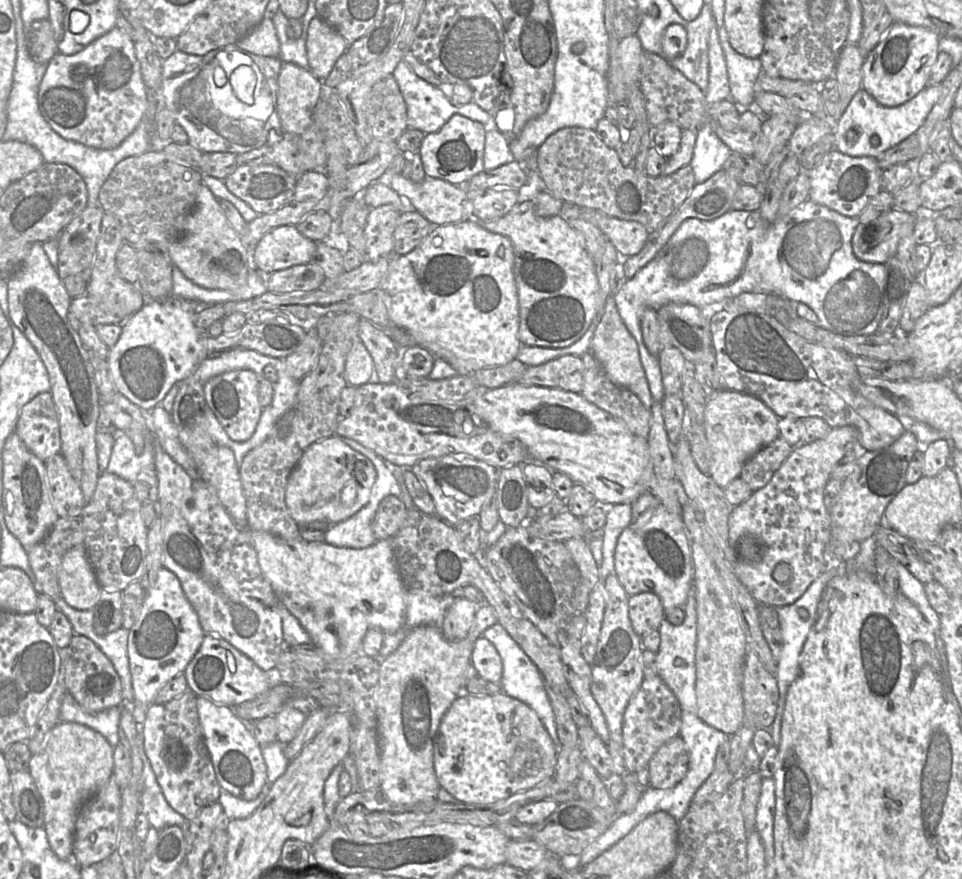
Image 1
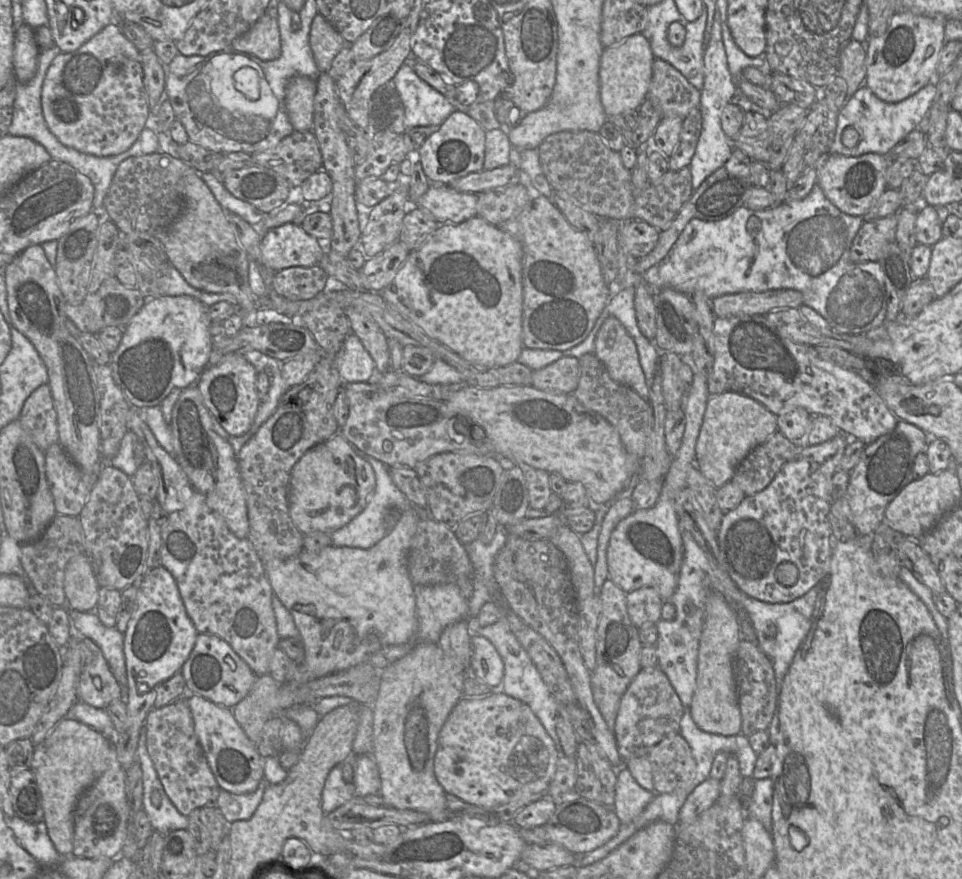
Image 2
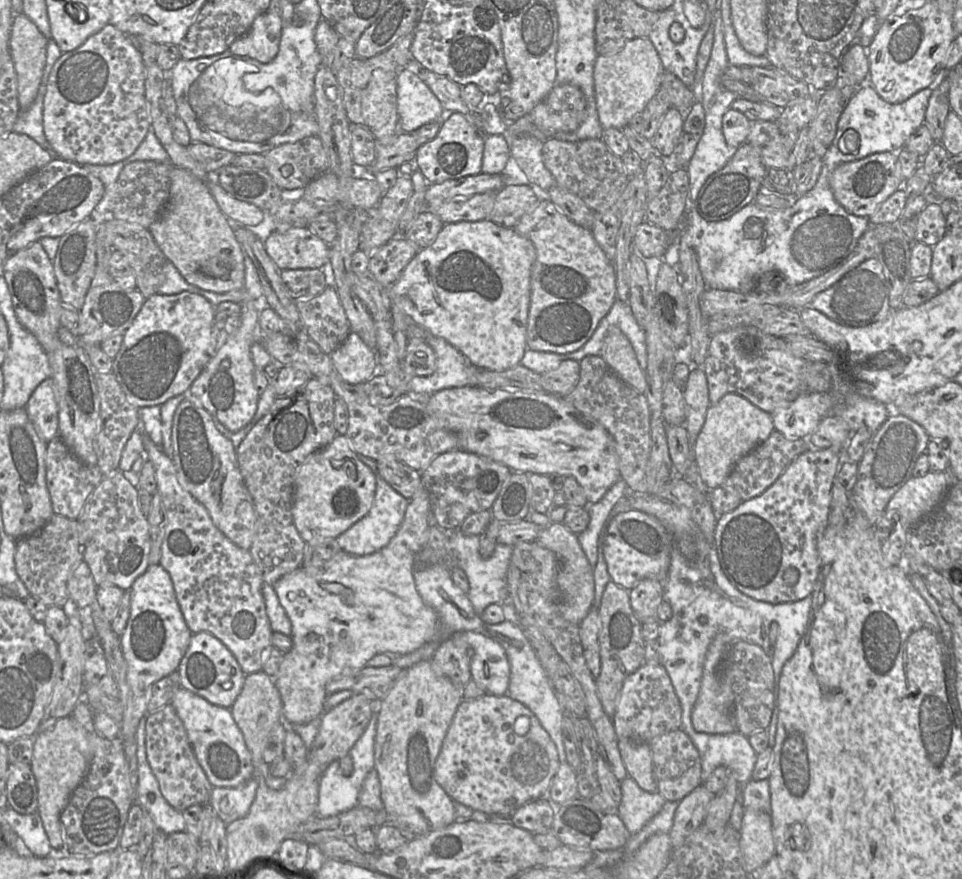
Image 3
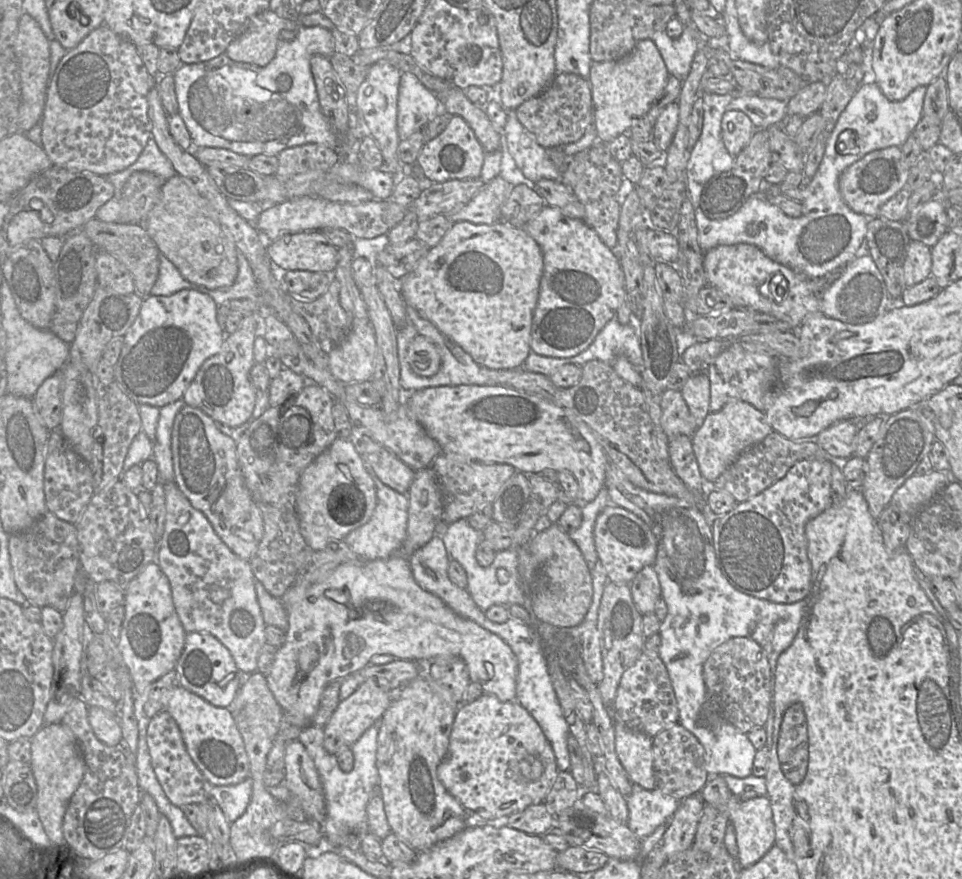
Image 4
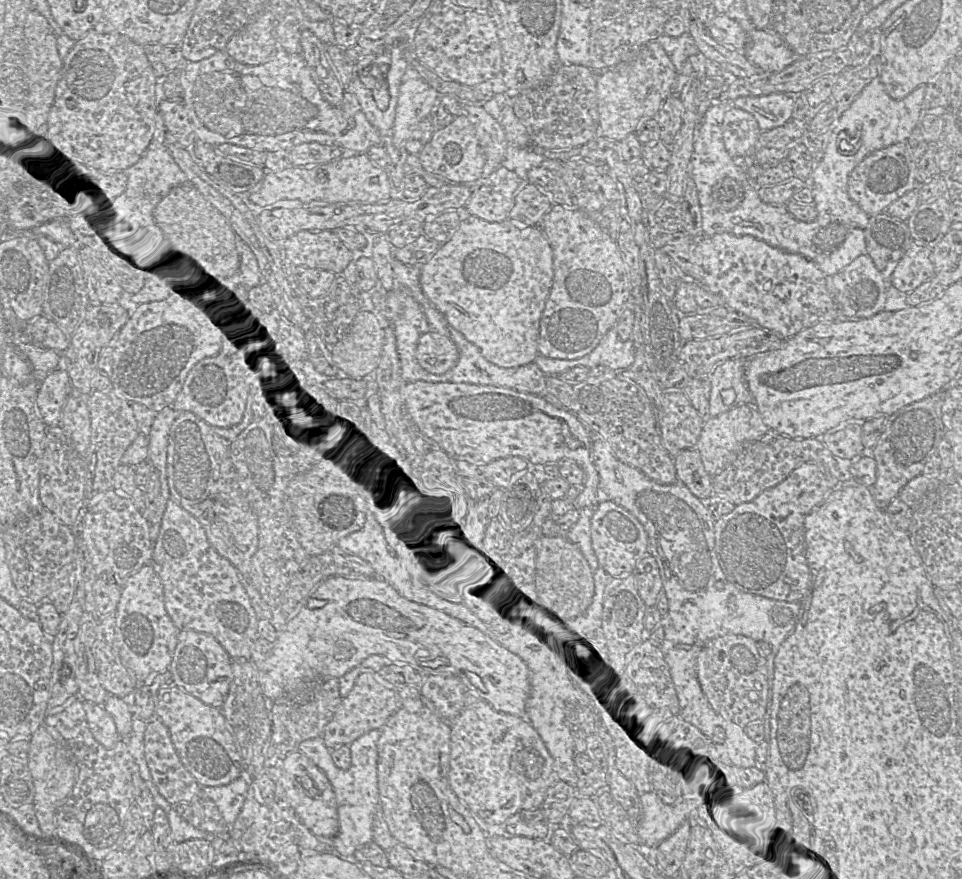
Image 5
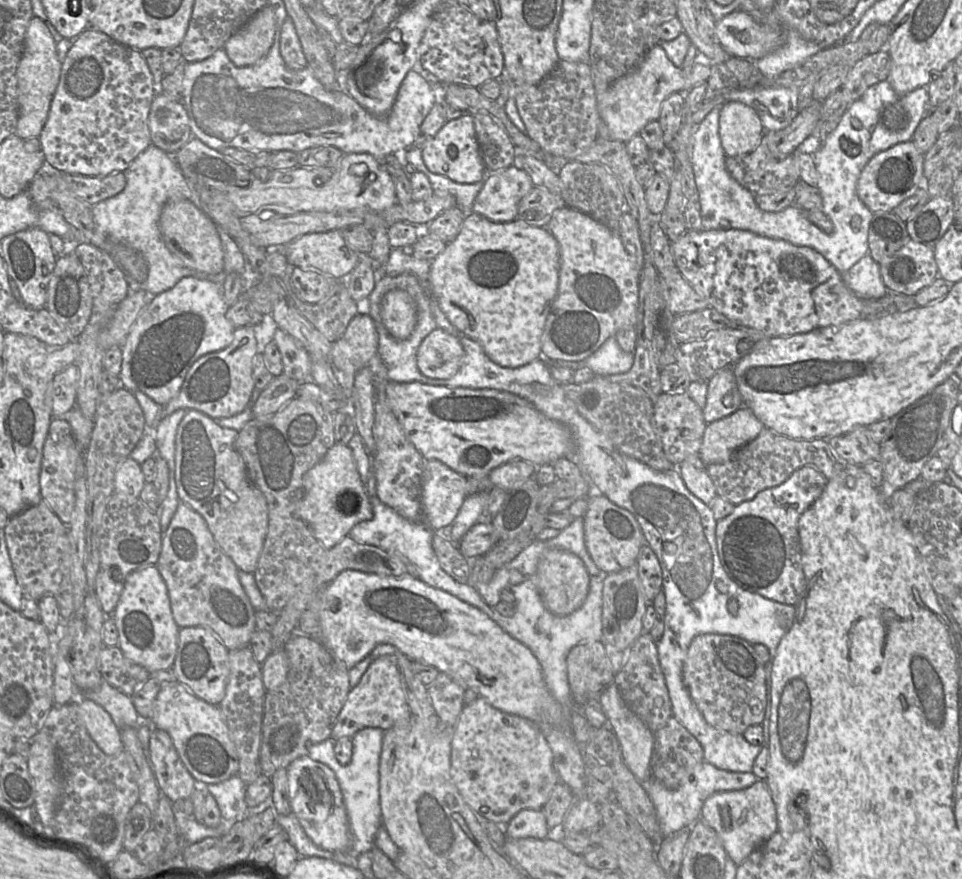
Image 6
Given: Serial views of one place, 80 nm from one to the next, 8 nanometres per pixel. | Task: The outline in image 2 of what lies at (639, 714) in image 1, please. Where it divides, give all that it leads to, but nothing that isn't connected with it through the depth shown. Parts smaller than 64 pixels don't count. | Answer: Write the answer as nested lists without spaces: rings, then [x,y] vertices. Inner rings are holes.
[[[659,667],[642,669],[622,696],[614,727],[614,736],[623,765],[632,758],[648,756],[649,750],[662,739],[679,732],[682,716],[682,703],[665,673]]]

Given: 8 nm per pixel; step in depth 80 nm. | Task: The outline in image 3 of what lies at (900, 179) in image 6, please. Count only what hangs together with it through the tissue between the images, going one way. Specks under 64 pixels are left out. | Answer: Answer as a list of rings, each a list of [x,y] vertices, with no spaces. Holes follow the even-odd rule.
[[[878,152],[840,164],[829,179],[835,199],[851,214],[868,218],[890,195],[902,188],[904,182],[895,175],[896,161],[897,152]]]

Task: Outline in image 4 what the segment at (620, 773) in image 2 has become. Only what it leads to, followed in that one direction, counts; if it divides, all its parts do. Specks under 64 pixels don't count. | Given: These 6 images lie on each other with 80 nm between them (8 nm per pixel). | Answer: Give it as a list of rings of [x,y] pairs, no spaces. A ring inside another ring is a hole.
[[[634,784],[631,794],[626,797],[628,827],[639,839],[644,839],[660,825],[668,824],[680,802],[658,788],[647,790]]]

